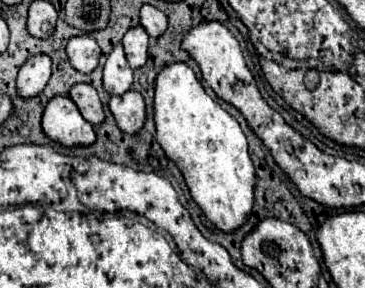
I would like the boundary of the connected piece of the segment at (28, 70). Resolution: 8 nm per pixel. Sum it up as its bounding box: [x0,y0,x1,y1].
[17,55,51,99]

